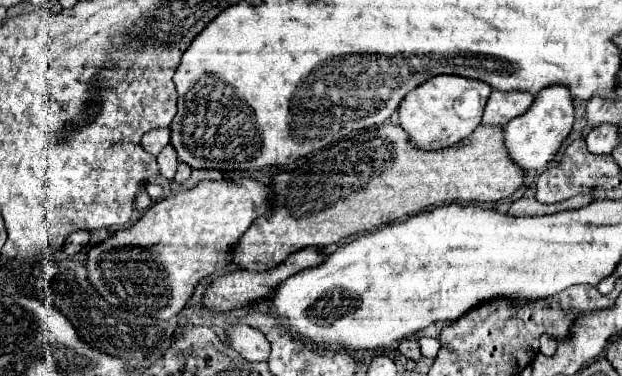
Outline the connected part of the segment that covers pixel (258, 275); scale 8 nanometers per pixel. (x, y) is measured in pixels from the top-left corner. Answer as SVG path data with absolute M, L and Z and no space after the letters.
M305 247L303 251L297 251L295 255L289 255L287 261L283 261L279 267L273 267L273 269L267 269L267 271L247 271L247 269L235 269L235 271L229 271L221 277L217 277L211 287L207 289L205 293L205 299L203 299L203 305L207 309L213 309L213 311L219 311L219 313L225 313L225 311L231 311L231 309L237 309L237 307L245 307L257 299L267 299L271 297L271 293L285 281L289 279L291 275L295 275L297 271L303 271L303 269L309 269L309 267L317 267L325 261L325 249L319 249L319 247Z

